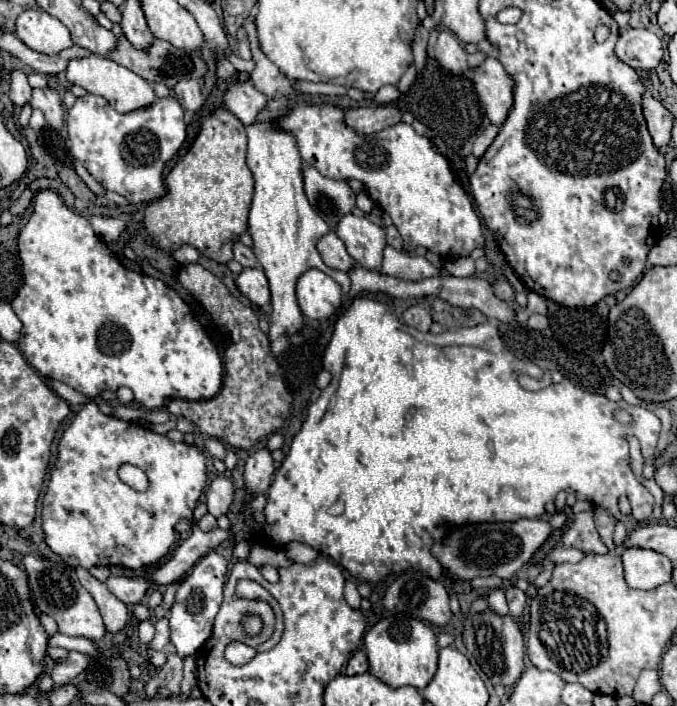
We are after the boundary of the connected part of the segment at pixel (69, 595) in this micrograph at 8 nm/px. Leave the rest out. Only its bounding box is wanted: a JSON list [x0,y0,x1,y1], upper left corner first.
[24,554,106,640]

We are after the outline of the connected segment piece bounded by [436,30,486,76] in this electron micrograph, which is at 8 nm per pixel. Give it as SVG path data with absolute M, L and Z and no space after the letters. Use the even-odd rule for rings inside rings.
M442 30L438 34L438 42L436 42L436 60L438 64L448 70L454 76L464 74L468 68L478 66L486 56L484 54L468 54L460 40L450 32L450 30Z

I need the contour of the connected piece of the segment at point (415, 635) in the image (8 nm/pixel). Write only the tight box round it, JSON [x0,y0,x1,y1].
[364,618,438,690]

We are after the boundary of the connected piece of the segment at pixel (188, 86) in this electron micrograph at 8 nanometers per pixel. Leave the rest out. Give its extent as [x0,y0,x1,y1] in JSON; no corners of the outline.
[174,80,204,112]

